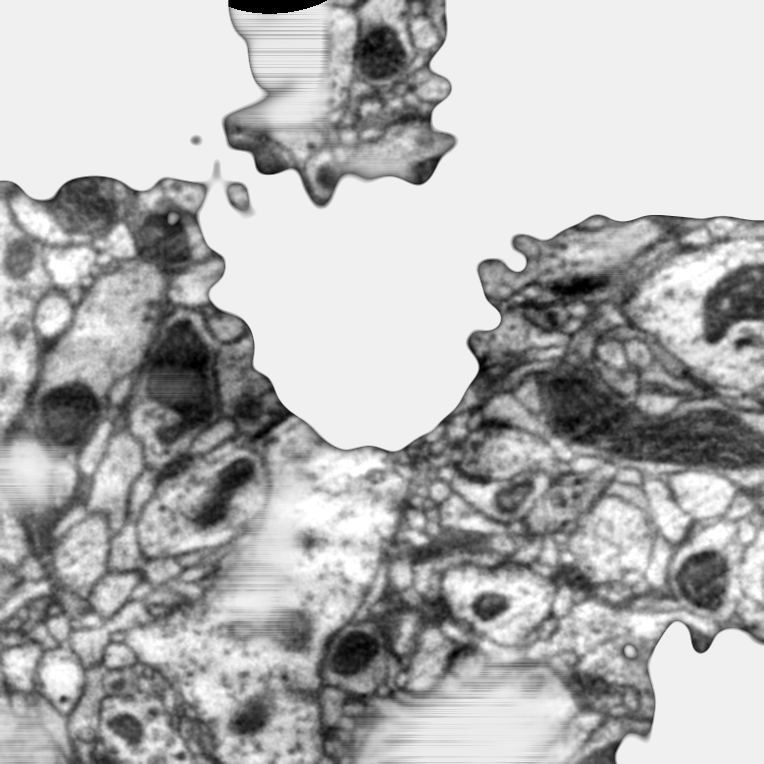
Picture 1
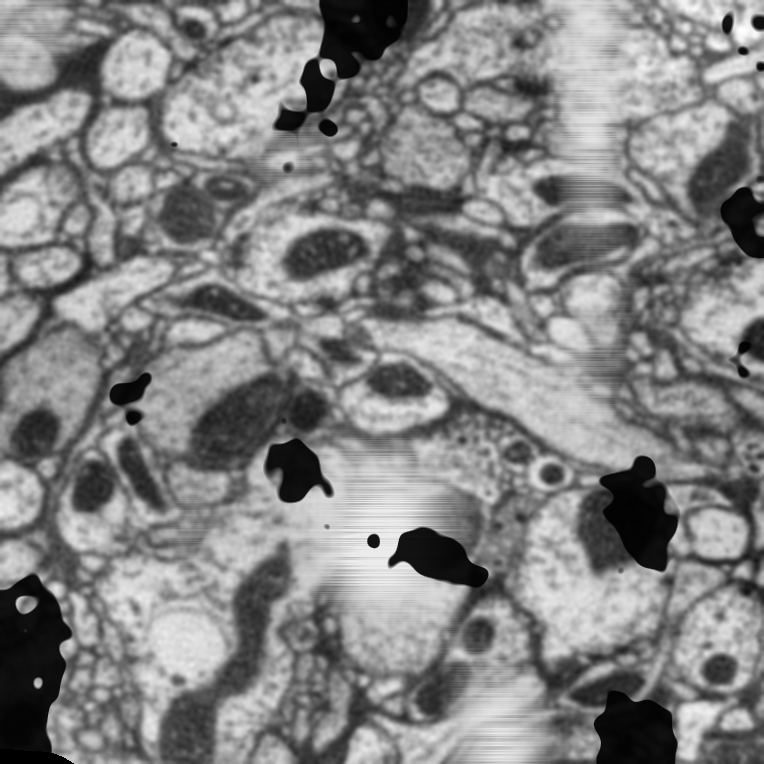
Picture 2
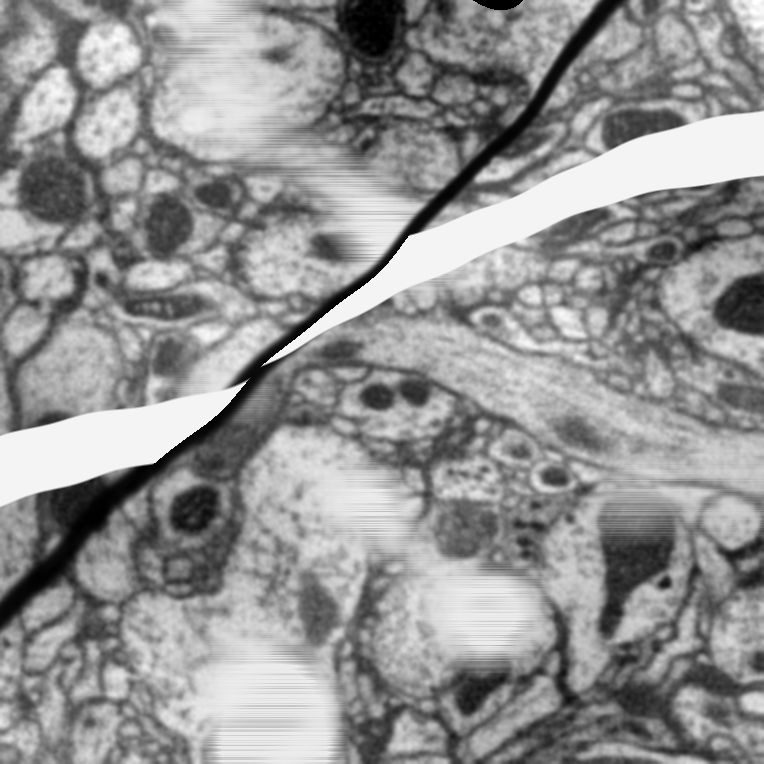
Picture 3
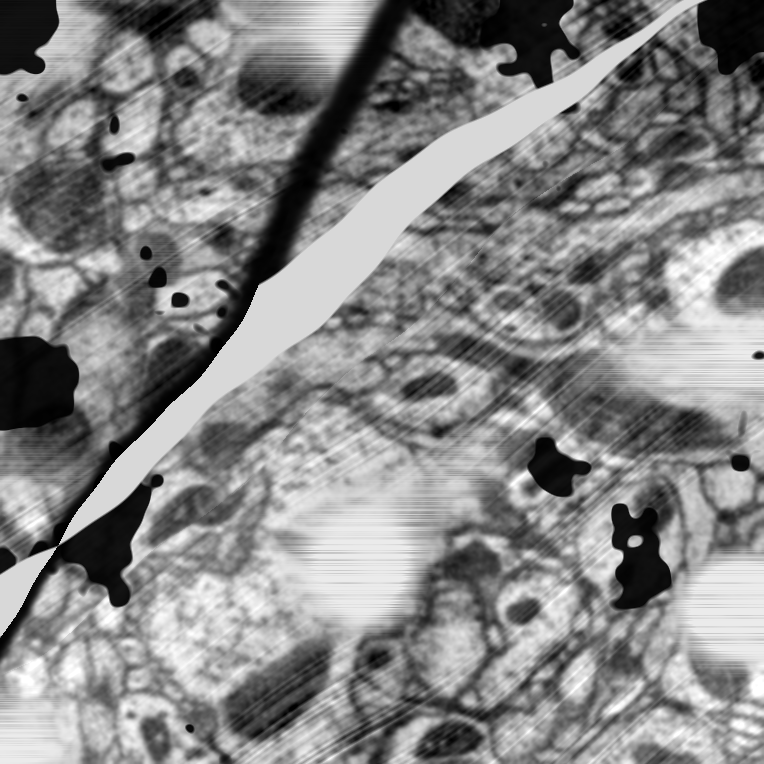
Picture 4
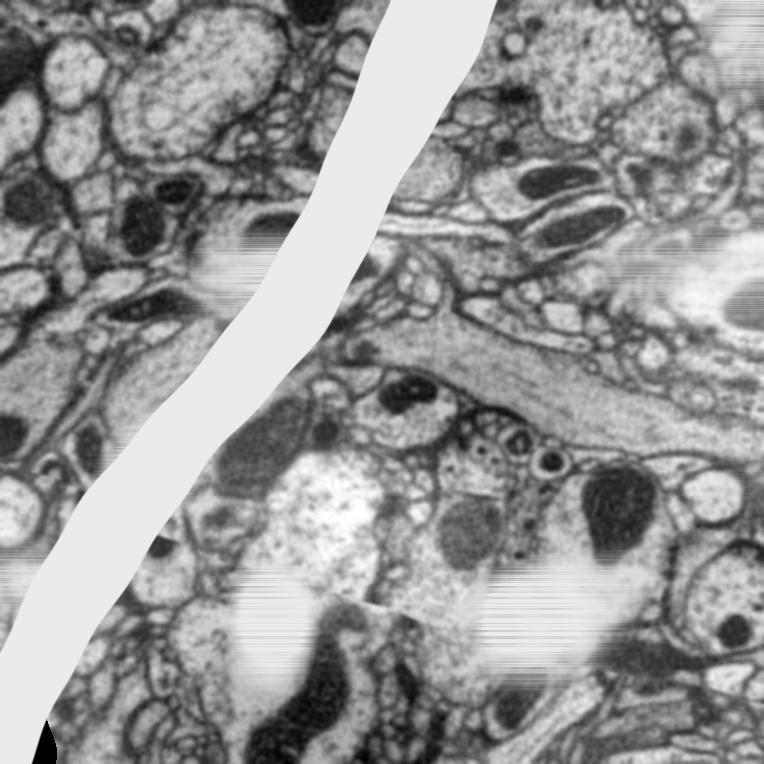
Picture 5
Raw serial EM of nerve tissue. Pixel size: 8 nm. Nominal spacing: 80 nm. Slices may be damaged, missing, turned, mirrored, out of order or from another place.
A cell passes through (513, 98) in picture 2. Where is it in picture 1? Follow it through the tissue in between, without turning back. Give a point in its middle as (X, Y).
(436, 83)

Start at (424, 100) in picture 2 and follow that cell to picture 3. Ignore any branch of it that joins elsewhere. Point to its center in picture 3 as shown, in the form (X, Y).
(415, 76)

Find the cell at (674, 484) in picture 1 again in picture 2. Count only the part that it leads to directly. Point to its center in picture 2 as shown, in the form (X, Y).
(717, 535)

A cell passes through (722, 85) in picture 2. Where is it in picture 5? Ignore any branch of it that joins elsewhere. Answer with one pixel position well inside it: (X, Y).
(699, 68)

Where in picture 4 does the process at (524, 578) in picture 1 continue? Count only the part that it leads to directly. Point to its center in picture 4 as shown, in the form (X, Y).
(537, 614)

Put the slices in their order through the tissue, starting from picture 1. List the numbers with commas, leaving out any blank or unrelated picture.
1, 4, 3, 5, 2

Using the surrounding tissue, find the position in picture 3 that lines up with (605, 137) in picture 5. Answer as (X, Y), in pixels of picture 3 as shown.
(578, 92)

